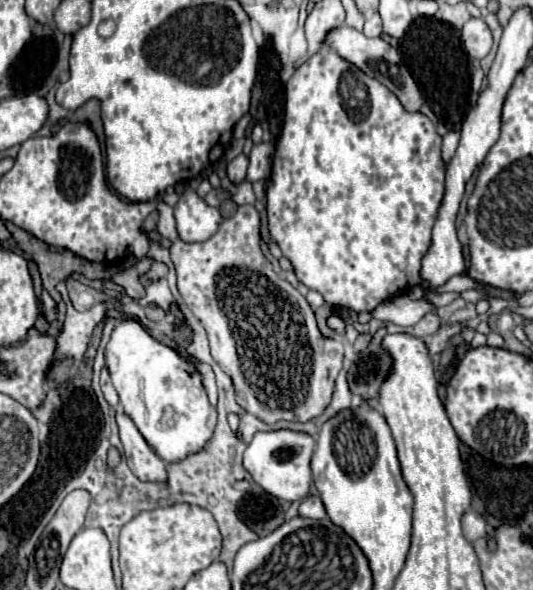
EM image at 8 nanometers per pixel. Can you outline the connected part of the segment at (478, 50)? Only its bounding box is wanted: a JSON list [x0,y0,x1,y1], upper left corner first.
[462,18,492,60]

